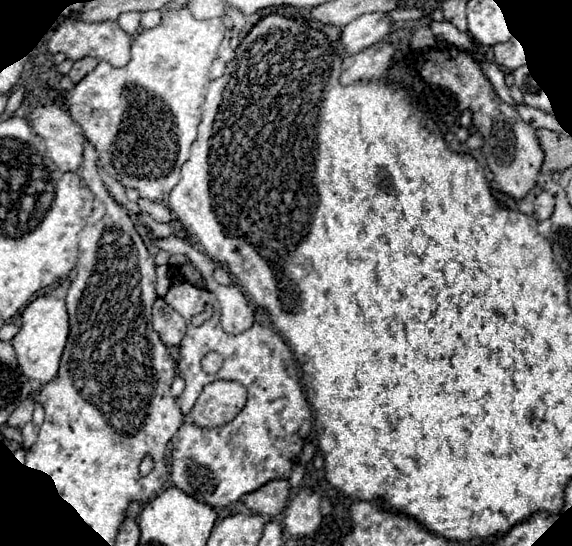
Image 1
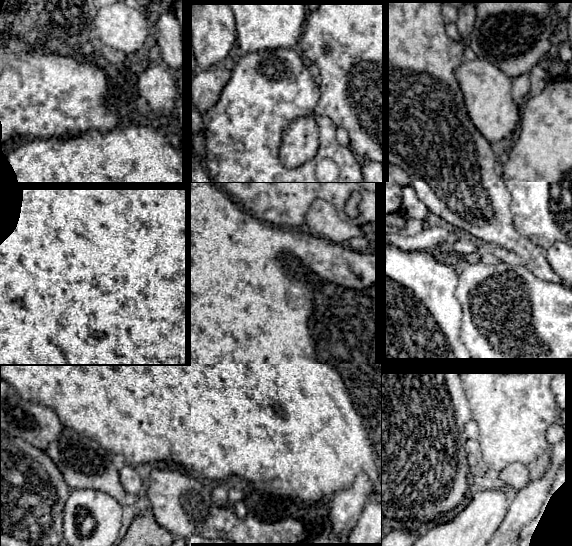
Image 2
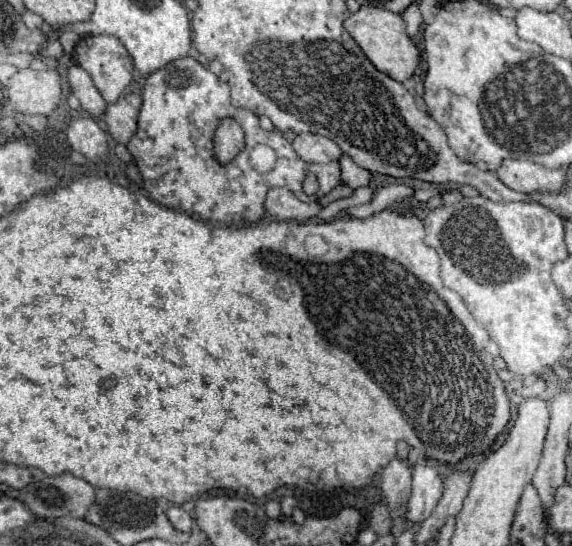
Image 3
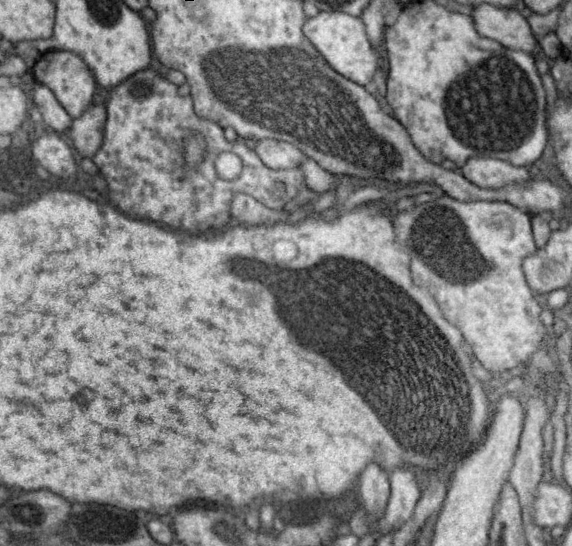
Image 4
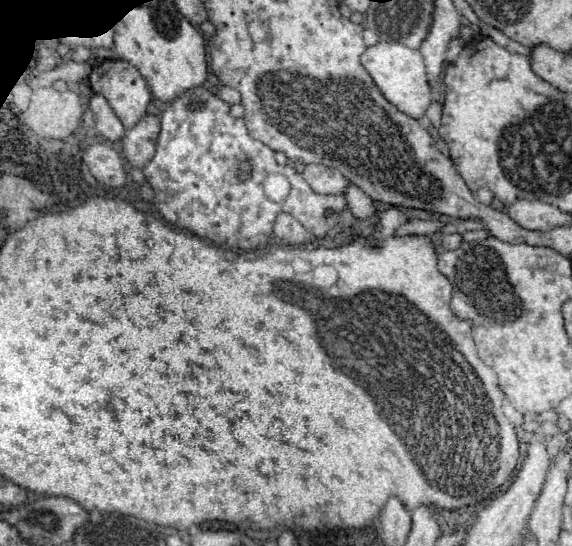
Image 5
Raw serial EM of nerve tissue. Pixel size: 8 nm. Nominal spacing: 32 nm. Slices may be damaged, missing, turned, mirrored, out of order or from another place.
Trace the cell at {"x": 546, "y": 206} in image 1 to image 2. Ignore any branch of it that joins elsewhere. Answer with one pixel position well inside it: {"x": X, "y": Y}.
{"x": 132, "y": 483}

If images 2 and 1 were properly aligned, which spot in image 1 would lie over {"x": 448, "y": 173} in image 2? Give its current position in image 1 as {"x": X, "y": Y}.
{"x": 117, "y": 298}

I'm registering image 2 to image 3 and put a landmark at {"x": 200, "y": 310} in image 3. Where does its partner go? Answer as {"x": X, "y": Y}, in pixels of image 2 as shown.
{"x": 210, "y": 289}

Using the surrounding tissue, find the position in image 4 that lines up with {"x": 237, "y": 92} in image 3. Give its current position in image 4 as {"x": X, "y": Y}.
{"x": 200, "y": 101}

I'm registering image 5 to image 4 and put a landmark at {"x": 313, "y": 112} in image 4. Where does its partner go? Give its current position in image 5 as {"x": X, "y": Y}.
{"x": 365, "y": 141}

